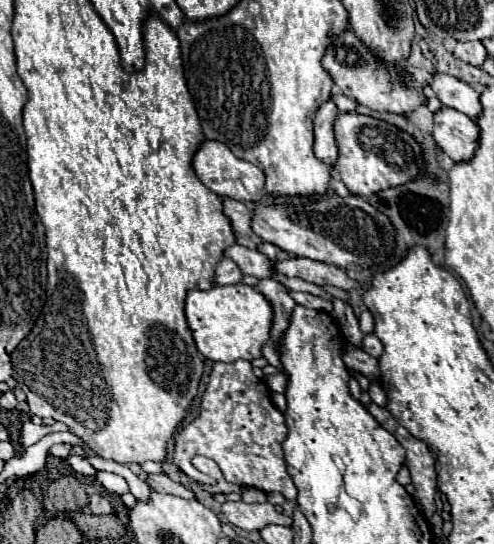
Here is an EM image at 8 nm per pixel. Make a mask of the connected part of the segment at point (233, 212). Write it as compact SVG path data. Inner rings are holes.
M223 198L223 212L231 220L231 226L237 236L237 244L249 250L257 250L263 240L251 228L251 210L247 208L247 204L231 200L231 198Z

